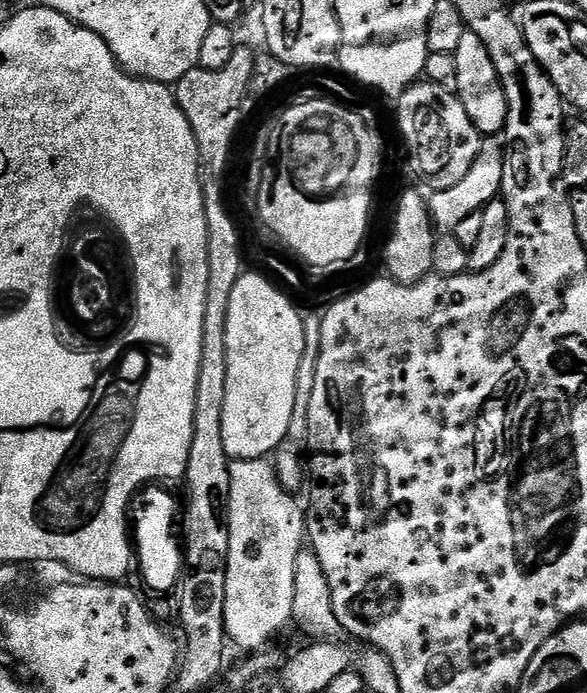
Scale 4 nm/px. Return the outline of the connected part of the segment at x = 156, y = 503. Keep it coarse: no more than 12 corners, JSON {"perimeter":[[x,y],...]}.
{"perimeter":[[158,486],[128,506],[137,571],[152,592],[177,587],[176,504]]}

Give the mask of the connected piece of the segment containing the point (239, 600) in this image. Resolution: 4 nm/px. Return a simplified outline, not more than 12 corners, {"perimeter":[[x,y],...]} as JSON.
{"perimeter":[[267,459],[232,460],[224,634],[293,623],[306,512]]}

